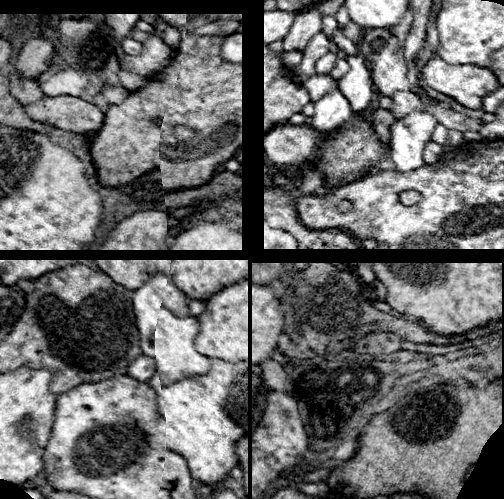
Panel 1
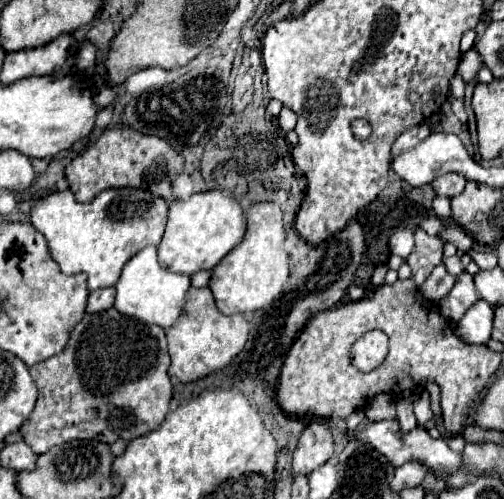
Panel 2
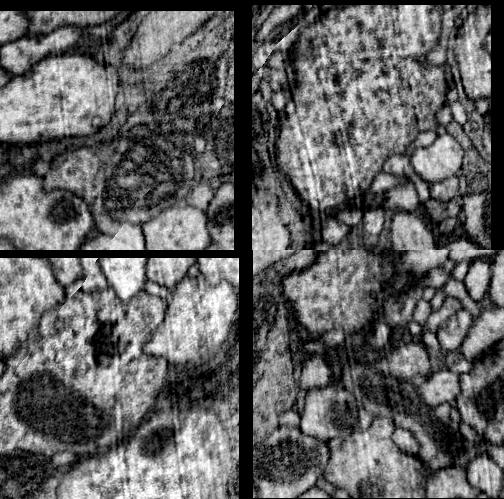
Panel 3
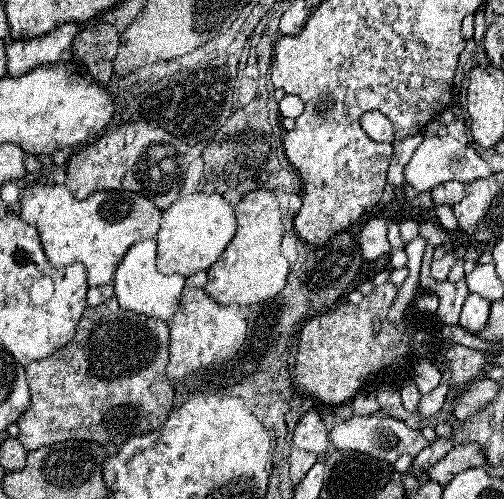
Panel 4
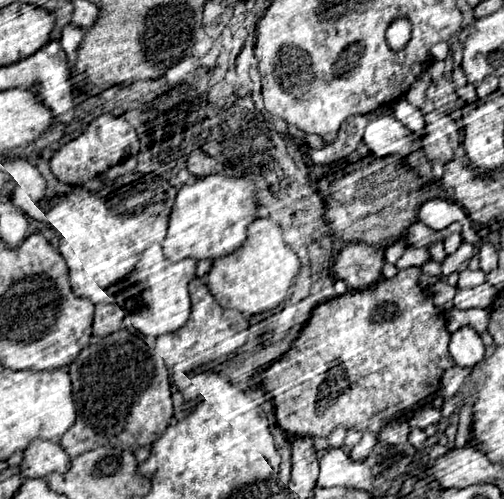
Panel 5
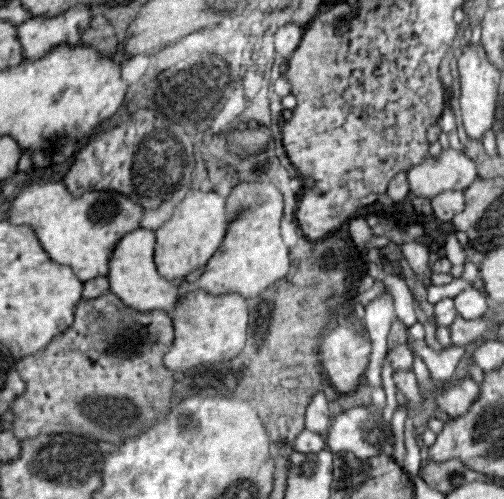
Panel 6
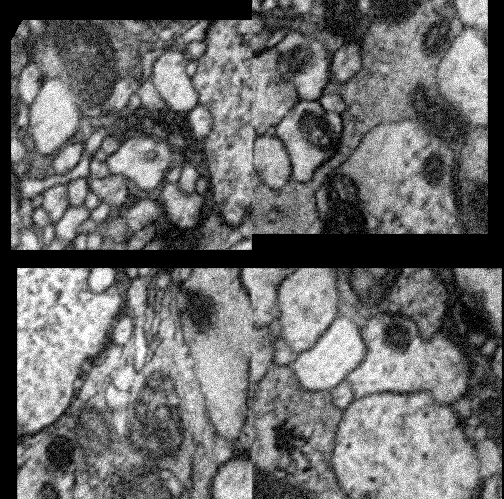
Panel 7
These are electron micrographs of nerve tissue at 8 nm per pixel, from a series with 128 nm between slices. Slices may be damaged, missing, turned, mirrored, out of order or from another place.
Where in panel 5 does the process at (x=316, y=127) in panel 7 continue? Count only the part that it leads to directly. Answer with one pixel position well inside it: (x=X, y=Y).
(x=337, y=470)

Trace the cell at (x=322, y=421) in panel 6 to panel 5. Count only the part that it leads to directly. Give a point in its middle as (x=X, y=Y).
(x=306, y=463)

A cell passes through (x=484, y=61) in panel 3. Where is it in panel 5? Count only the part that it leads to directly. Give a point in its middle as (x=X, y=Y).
(x=485, y=126)

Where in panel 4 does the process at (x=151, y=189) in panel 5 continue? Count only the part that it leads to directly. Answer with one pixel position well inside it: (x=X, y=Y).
(x=97, y=232)

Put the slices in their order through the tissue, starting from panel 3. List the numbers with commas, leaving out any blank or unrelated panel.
3, 7, 6, 4, 2, 1, 5

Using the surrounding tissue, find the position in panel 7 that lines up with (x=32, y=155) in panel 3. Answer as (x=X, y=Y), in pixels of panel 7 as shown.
(x=465, y=315)

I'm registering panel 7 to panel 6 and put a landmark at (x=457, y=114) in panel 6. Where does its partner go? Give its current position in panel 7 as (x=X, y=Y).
(x=192, y=26)

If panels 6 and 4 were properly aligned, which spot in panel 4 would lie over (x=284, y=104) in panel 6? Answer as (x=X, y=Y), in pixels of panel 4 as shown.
(x=286, y=101)

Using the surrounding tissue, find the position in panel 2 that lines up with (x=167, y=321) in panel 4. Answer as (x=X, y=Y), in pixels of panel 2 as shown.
(x=167, y=321)

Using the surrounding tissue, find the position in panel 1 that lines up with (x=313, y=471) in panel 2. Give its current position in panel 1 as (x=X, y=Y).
(x=64, y=106)

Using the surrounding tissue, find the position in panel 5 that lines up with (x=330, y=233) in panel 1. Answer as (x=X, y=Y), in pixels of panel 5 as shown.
(x=296, y=184)

